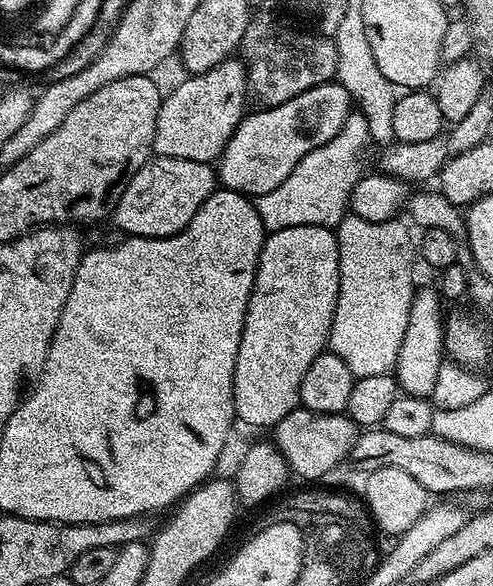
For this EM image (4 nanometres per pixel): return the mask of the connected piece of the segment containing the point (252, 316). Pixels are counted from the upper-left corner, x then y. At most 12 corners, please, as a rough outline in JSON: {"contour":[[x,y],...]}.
{"contour":[[328,225],[266,236],[233,411],[272,427],[326,352],[339,299]]}

